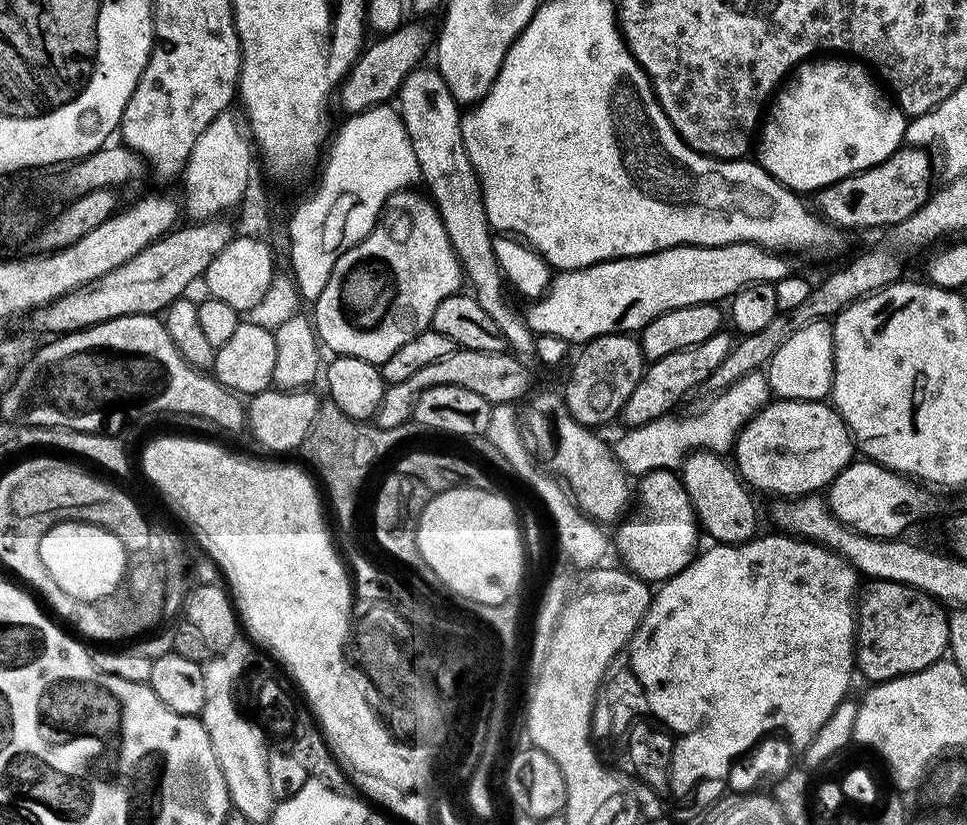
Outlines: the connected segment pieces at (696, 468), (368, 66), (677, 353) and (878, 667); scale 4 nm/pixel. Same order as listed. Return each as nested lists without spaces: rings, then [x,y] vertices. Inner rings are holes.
[[[698,451],[684,457],[684,463],[678,475],[684,483],[686,494],[692,503],[699,527],[709,532],[718,544],[745,544],[753,539],[756,532],[756,504],[740,473],[723,455]]]
[[[404,22],[388,35],[381,35],[376,41],[369,43],[354,66],[343,77],[340,88],[340,104],[345,113],[365,112],[367,108],[375,108],[377,104],[388,104],[399,93],[402,82],[412,73],[412,69],[421,63],[424,51],[429,51],[434,40],[434,32],[424,24]]]
[[[721,330],[715,332],[706,342],[698,342],[686,350],[674,350],[674,354],[666,354],[666,358],[651,361],[644,369],[644,376],[634,386],[634,394],[626,398],[626,406],[622,413],[622,420],[628,428],[637,428],[651,420],[657,420],[669,415],[684,398],[696,387],[707,385],[710,374],[726,362],[734,343],[731,331]],[[732,335],[732,336],[731,336]]]
[[[874,580],[858,600],[856,668],[868,682],[893,680],[945,659],[948,617],[945,605],[902,582]]]

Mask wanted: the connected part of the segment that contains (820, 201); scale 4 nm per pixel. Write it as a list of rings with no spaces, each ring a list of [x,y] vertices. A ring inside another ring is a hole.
[[[901,146],[890,158],[853,176],[842,178],[815,193],[814,208],[829,224],[841,229],[879,228],[910,218],[925,204],[932,184],[932,160],[923,147]]]

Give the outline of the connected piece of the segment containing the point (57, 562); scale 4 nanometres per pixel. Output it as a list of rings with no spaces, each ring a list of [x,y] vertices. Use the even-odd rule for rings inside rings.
[[[80,520],[56,522],[40,539],[40,567],[61,593],[78,602],[97,600],[103,602],[125,583],[130,559],[124,544],[107,527],[84,524]]]

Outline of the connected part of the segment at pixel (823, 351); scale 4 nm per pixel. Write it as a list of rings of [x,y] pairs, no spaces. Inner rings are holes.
[[[816,320],[792,334],[766,366],[768,384],[779,399],[823,401],[832,389],[833,332],[829,321]]]

